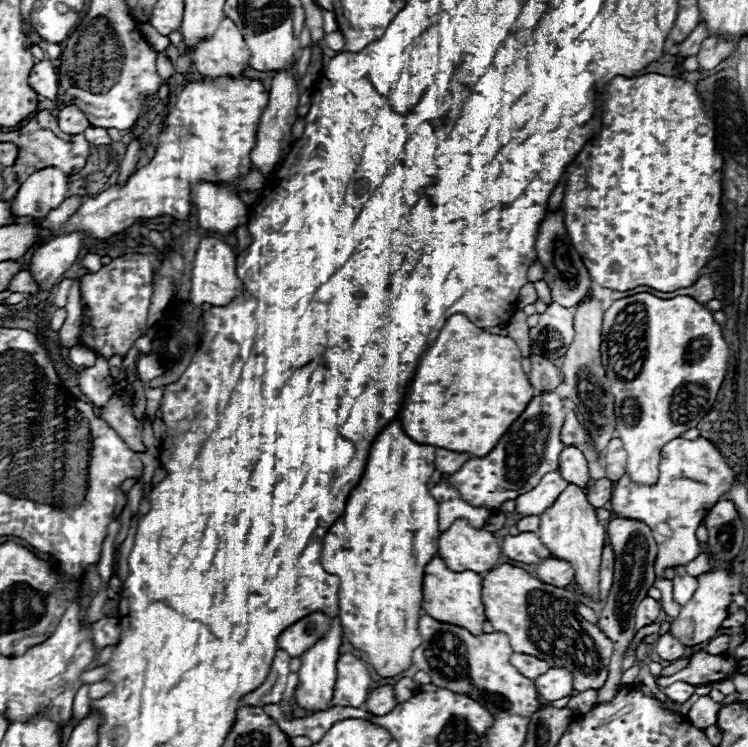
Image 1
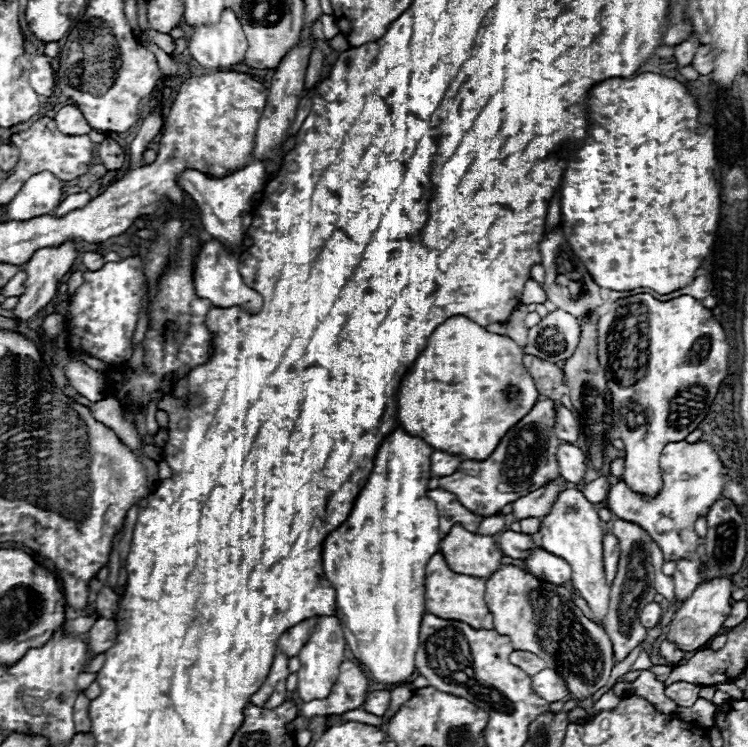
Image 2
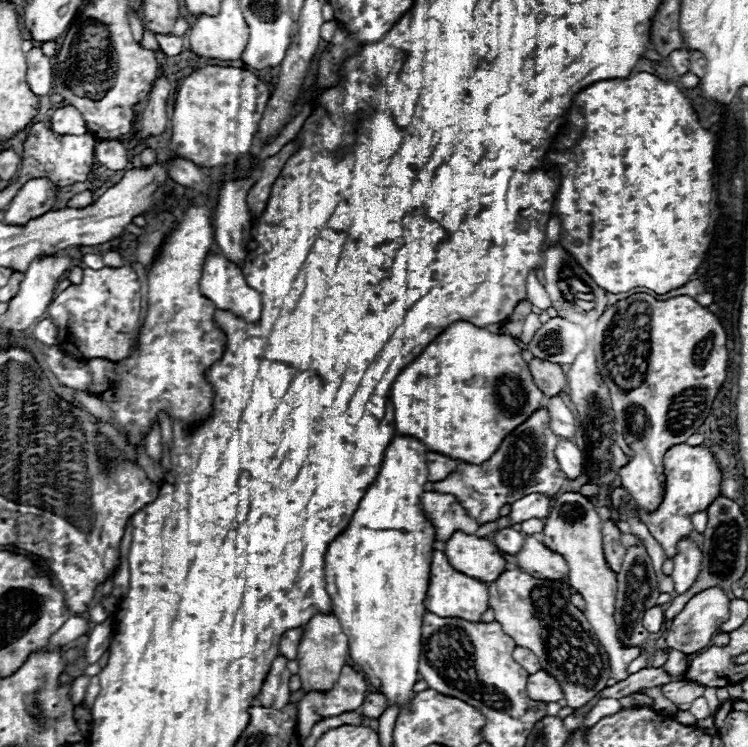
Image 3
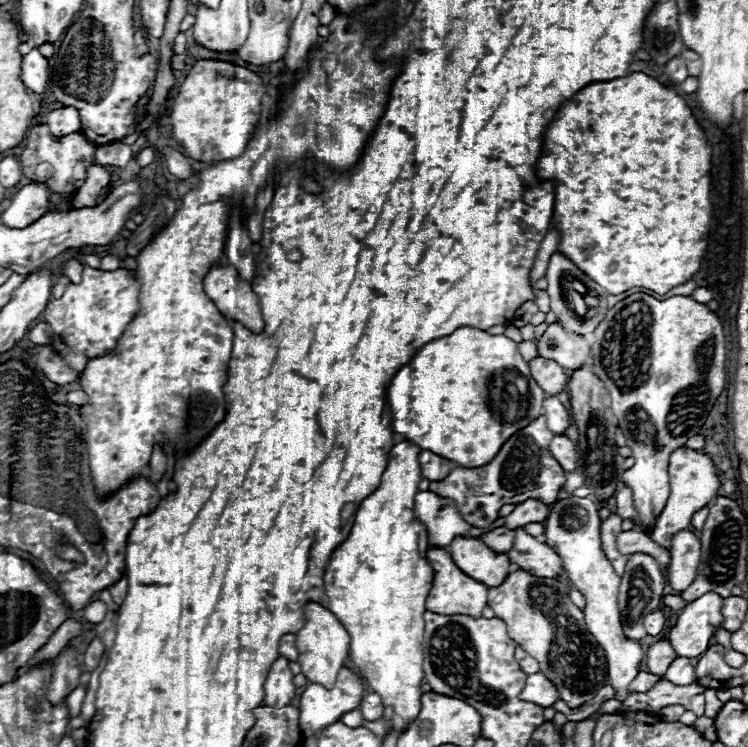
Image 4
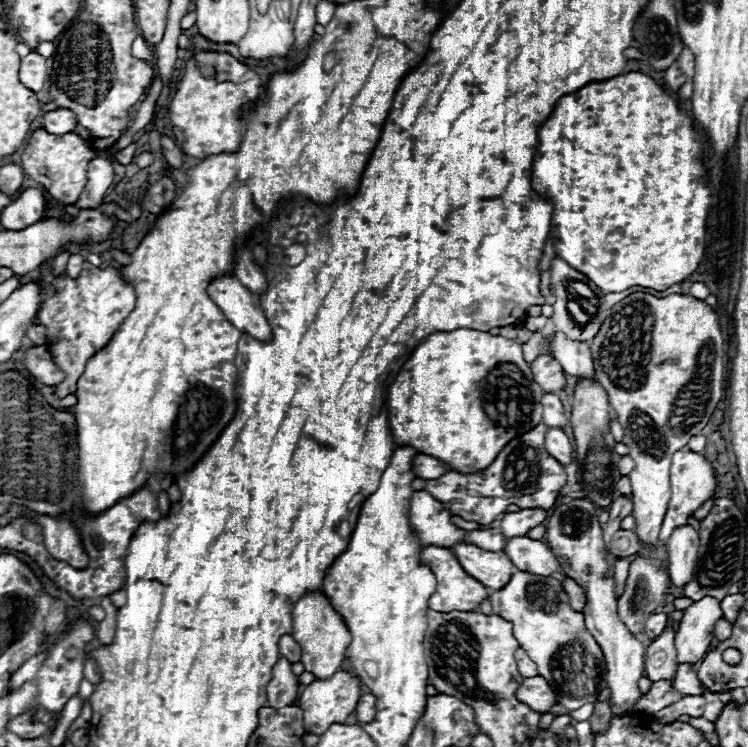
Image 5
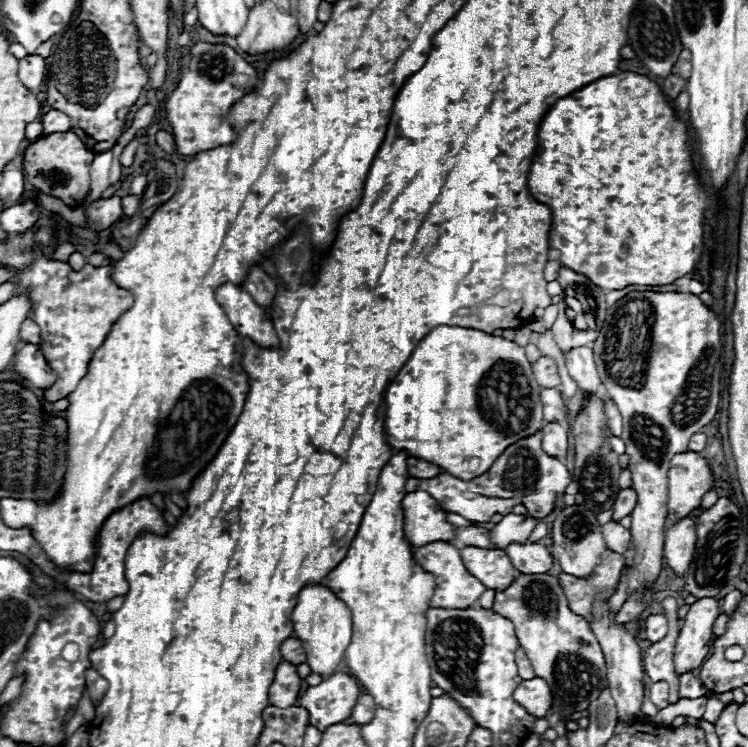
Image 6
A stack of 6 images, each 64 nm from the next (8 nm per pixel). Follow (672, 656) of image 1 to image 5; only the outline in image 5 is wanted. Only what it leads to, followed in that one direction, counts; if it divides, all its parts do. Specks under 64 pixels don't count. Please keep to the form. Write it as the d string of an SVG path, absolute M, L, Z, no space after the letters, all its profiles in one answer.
M680 664L680 666L678 666L674 688L676 688L680 694L684 694L684 696L700 696L700 694L706 692L706 690L702 688L700 680L696 678L696 672L692 670L690 664Z

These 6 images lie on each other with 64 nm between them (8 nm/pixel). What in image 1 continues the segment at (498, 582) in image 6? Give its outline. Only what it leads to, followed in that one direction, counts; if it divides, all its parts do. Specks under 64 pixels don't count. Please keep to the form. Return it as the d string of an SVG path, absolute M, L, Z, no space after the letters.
M456 520L446 532L442 532L442 536L438 538L438 556L446 562L446 566L454 572L464 572L464 570L472 570L476 574L486 574L492 568L498 566L498 558L500 558L500 544L494 538L492 532L486 530L476 530L472 528L466 520Z

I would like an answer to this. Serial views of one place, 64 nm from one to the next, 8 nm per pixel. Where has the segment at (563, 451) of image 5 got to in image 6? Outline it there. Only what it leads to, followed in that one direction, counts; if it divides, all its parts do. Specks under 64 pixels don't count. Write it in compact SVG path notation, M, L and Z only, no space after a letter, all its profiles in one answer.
M548 422L542 428L542 450L550 456L556 456L560 460L566 458L568 454L568 436L562 424L558 422Z

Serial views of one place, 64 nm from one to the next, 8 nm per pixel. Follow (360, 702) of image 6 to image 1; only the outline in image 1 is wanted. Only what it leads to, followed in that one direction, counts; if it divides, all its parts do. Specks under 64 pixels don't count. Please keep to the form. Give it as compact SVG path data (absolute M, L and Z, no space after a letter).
M380 686L372 690L366 698L366 710L372 712L374 716L384 716L394 710L396 700L394 700L394 688L392 686Z

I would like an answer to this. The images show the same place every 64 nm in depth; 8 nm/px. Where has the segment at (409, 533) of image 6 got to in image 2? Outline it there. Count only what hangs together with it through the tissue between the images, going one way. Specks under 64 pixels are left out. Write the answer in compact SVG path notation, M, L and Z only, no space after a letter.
M428 490L428 498L432 498L434 504L436 504L442 538L450 532L450 528L454 524L462 524L466 530L476 532L478 524L482 522L482 518L476 516L474 512L470 512L468 508L464 508L456 500L456 496L452 492L446 492L446 490Z

